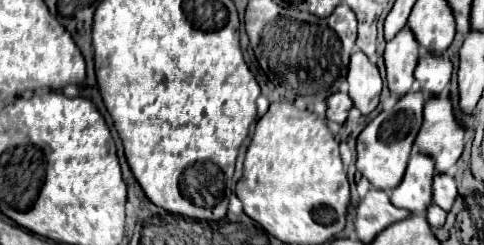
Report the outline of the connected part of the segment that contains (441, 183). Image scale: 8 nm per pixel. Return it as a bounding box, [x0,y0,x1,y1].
[433,174,457,212]

